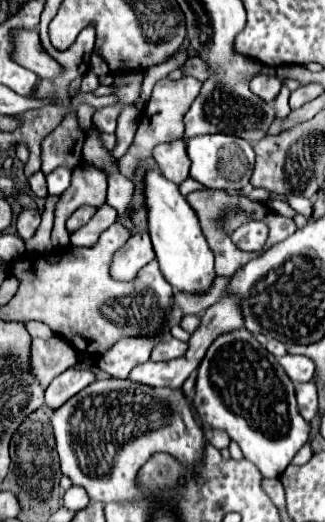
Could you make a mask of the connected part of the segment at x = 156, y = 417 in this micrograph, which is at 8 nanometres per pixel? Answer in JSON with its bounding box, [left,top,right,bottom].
[51,380,203,502]

